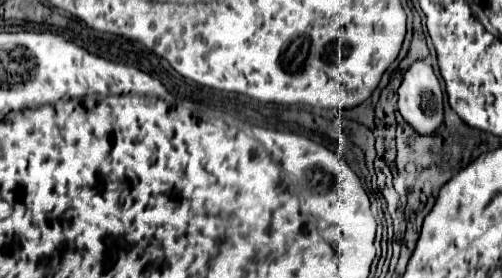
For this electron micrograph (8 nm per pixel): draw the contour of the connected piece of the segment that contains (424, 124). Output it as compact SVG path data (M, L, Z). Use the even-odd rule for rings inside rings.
M417 60L405 72L399 86L399 112L421 136L443 124L443 94L431 60Z

